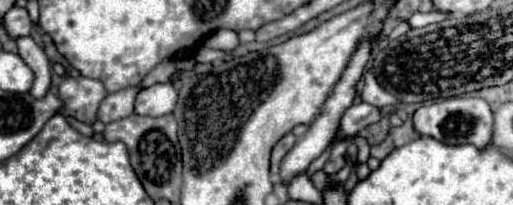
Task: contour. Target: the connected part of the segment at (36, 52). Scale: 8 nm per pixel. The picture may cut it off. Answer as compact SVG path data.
M25 36L17 40L17 48L19 48L19 56L25 60L25 64L33 70L35 74L35 82L31 86L31 96L43 100L49 92L49 84L51 84L51 68L49 68L49 60L43 52L43 48L39 48L33 38Z

